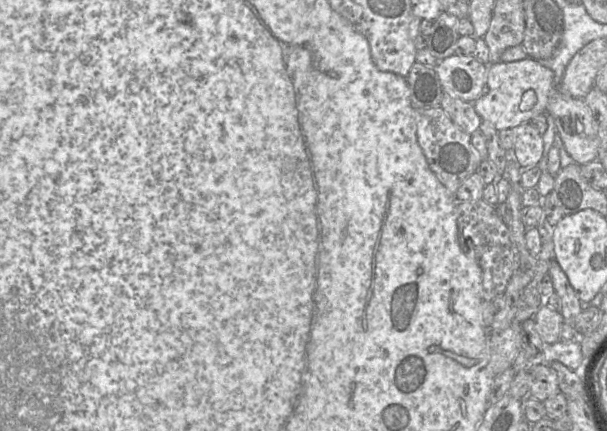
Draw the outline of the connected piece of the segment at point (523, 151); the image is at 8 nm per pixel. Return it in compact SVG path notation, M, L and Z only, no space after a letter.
M529 122L516 127L514 152L522 168L533 167L541 159L543 155L543 138Z

